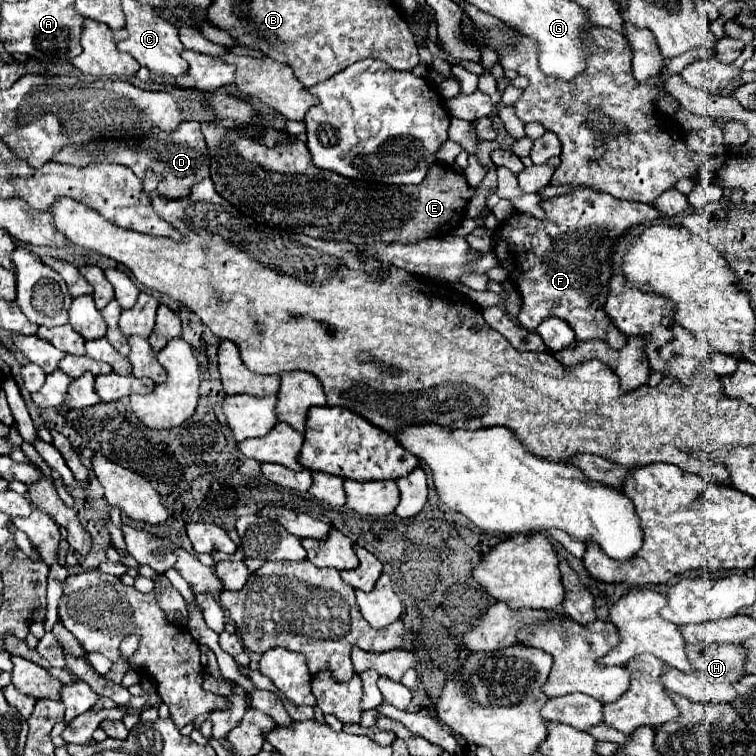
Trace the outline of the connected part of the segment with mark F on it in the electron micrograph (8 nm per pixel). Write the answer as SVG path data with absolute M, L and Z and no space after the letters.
M575 188L569 194L543 200L541 206L547 210L545 220L537 220L525 212L513 212L505 224L497 226L493 236L495 258L501 266L501 256L509 256L503 268L521 294L521 326L535 330L545 318L557 316L573 328L577 340L603 338L613 348L621 348L627 338L603 310L607 286L613 276L611 252L625 232L641 224L659 222L663 218L661 212L653 204L623 202L591 188Z

